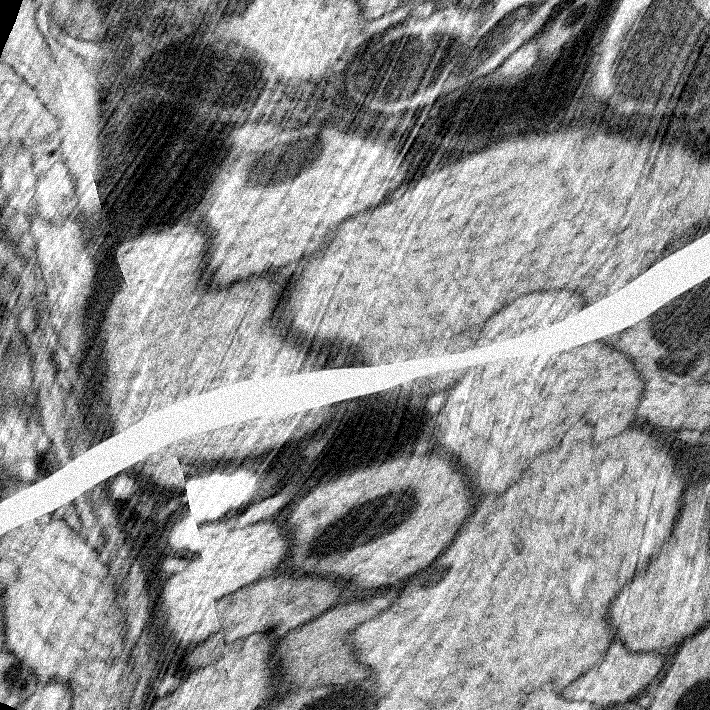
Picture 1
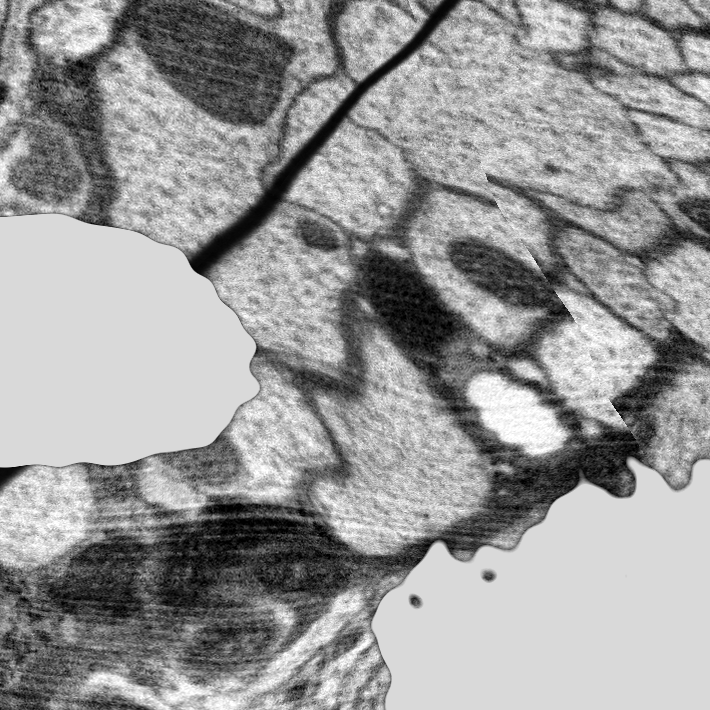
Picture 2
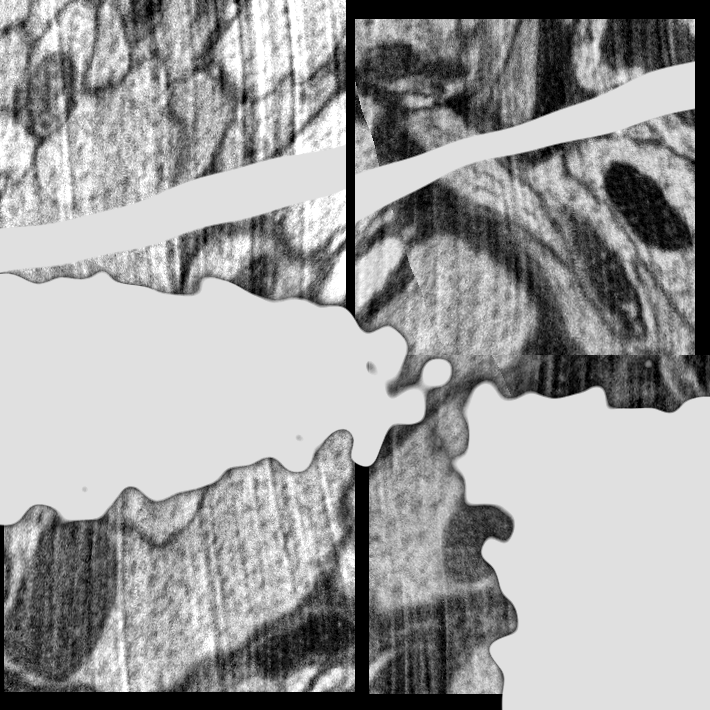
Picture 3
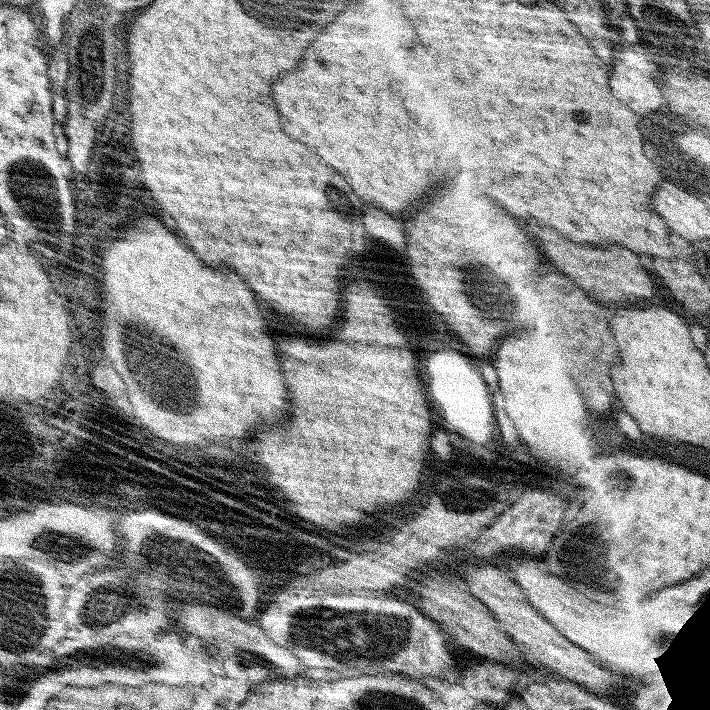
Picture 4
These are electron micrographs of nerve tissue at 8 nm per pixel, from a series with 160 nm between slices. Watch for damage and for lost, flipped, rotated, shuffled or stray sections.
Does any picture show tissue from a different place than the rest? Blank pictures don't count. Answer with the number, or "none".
none

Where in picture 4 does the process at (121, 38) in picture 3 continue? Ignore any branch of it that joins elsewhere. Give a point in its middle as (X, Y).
(690, 218)

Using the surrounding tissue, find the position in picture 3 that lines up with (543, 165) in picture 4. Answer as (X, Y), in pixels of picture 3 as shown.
(119, 270)

